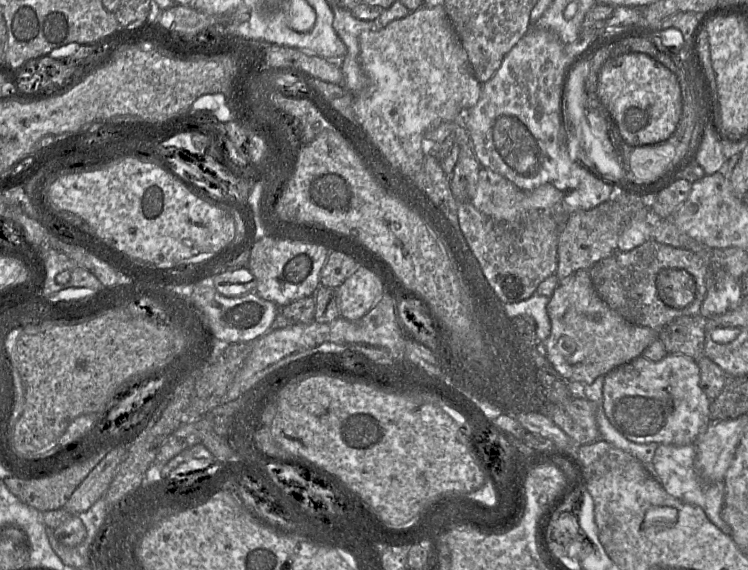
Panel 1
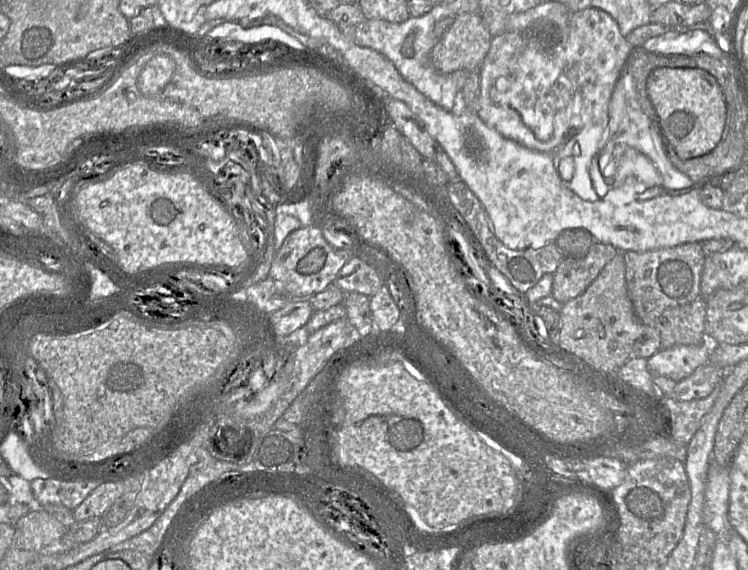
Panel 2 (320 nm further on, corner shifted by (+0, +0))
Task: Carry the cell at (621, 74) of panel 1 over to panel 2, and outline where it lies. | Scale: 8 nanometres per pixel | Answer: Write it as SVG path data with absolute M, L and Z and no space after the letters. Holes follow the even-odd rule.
M663 67L650 73L647 92L653 104L654 120L658 123L664 146L670 144L677 155L688 160L711 152L721 141L726 123L726 104L716 79L703 70L685 71Z

